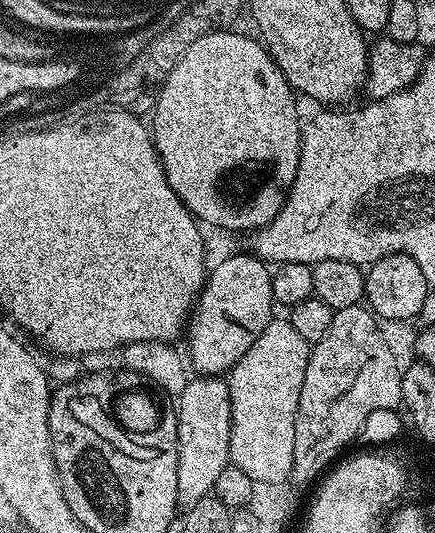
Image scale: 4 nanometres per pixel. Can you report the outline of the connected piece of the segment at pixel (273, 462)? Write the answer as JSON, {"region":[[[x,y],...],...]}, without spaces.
{"region":[[[272,319],[265,331],[257,335],[253,347],[241,355],[241,359],[229,371],[226,378],[228,394],[231,396],[231,438],[229,439],[230,464],[236,465],[245,471],[252,480],[262,478],[262,481],[271,481],[283,477],[287,472],[291,456],[289,455],[289,419],[295,417],[298,410],[298,396],[301,393],[303,368],[312,346],[296,329],[291,326],[290,320]]]}

